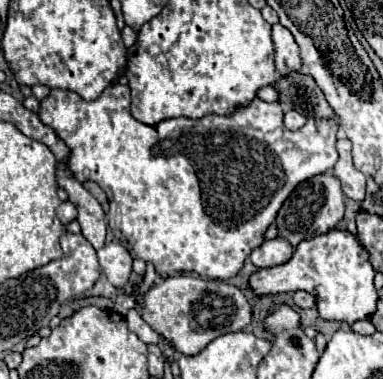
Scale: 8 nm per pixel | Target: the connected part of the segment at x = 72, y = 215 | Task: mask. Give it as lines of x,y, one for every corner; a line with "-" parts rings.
64,201
64,203
58,207
58,217
60,217
60,221
62,221
64,225
68,225
70,221
76,219
76,207
74,207
72,203

